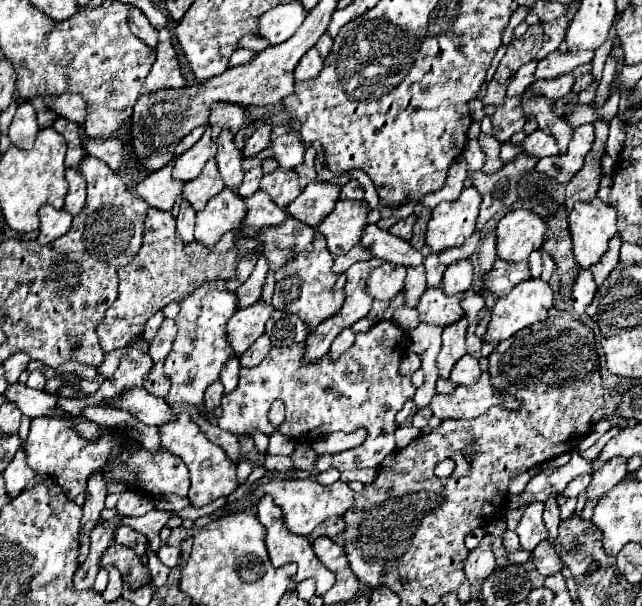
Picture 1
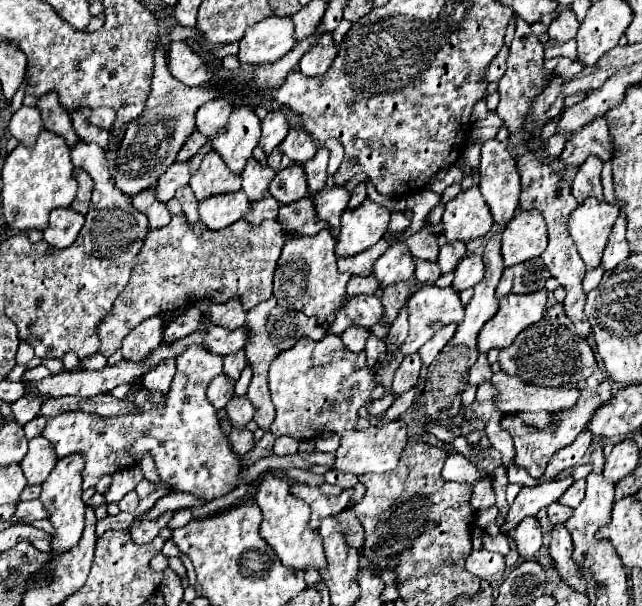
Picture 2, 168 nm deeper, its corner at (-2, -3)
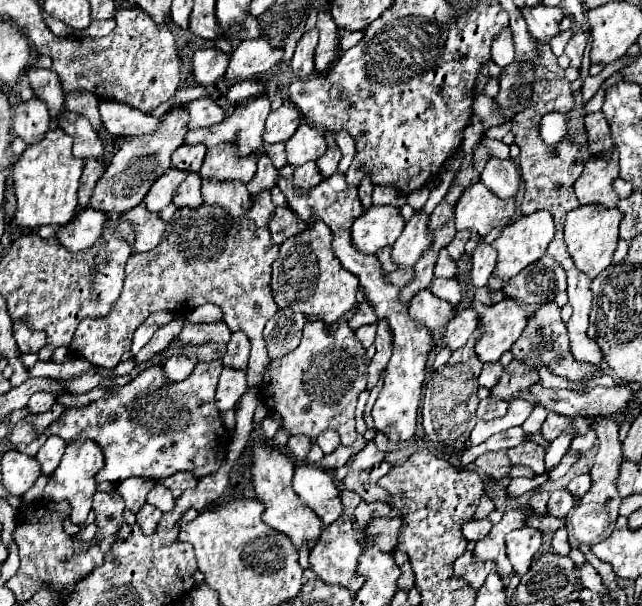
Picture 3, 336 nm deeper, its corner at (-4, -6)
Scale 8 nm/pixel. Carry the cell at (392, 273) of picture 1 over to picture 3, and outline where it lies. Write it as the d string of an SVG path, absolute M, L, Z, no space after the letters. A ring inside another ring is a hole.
M416 213L404 227L398 241L392 245L392 261L398 267L414 267L420 255L430 247L430 233L426 233L426 217Z

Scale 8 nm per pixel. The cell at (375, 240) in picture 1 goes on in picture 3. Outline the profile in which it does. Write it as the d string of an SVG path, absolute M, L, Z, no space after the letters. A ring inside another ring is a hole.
M434 277L434 283L430 285L430 291L436 297L446 299L454 307L460 303L460 285L458 285L456 279L440 279L440 277Z

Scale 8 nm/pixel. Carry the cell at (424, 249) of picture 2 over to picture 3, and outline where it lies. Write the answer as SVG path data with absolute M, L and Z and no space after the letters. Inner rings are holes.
M442 249L442 251L440 251L440 255L438 255L434 275L436 275L436 277L446 277L446 279L456 277L456 261L452 261L452 259L450 259L450 255L448 255L448 251L446 251L446 249Z

